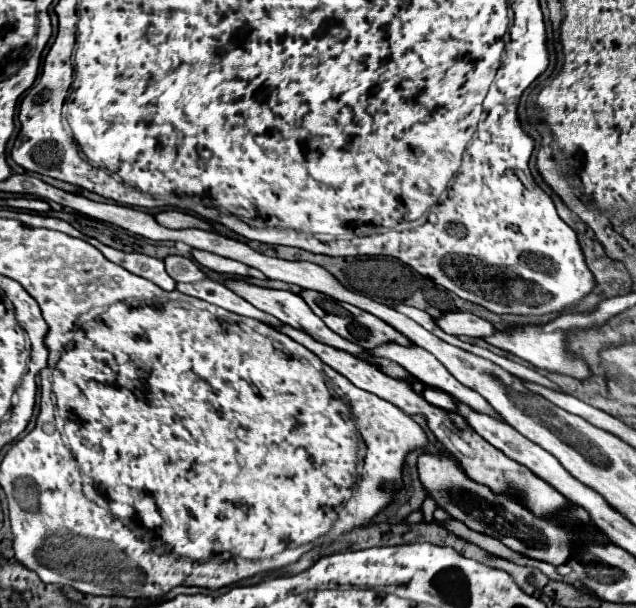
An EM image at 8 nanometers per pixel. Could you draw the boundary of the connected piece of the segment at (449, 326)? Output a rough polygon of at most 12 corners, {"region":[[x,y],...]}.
{"region":[[470,312],[434,318],[446,334],[484,338],[494,326]]}

